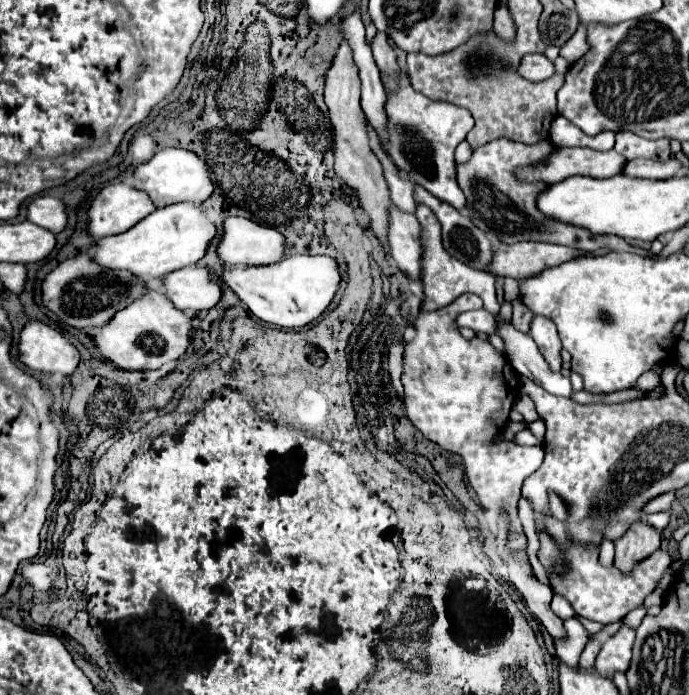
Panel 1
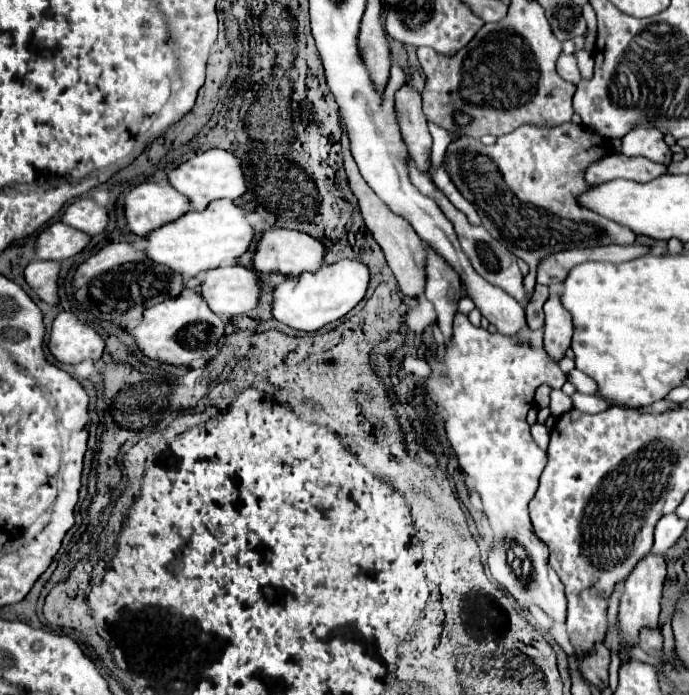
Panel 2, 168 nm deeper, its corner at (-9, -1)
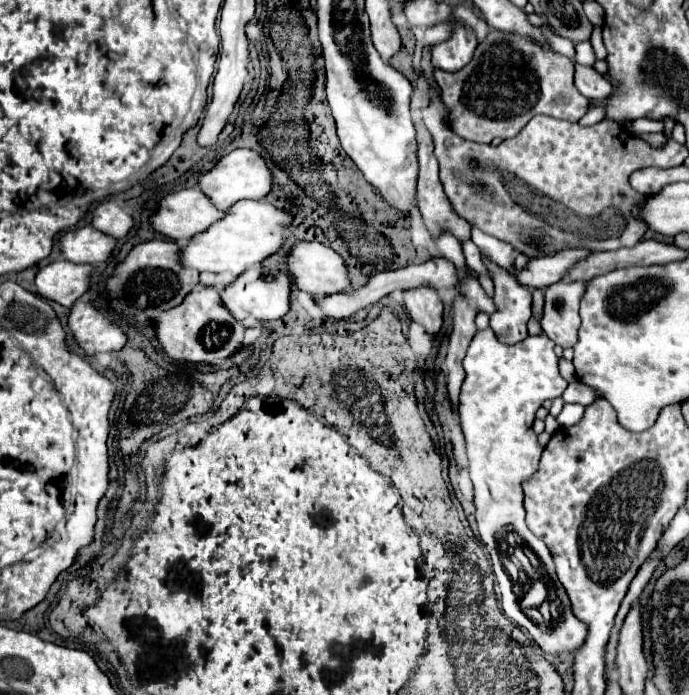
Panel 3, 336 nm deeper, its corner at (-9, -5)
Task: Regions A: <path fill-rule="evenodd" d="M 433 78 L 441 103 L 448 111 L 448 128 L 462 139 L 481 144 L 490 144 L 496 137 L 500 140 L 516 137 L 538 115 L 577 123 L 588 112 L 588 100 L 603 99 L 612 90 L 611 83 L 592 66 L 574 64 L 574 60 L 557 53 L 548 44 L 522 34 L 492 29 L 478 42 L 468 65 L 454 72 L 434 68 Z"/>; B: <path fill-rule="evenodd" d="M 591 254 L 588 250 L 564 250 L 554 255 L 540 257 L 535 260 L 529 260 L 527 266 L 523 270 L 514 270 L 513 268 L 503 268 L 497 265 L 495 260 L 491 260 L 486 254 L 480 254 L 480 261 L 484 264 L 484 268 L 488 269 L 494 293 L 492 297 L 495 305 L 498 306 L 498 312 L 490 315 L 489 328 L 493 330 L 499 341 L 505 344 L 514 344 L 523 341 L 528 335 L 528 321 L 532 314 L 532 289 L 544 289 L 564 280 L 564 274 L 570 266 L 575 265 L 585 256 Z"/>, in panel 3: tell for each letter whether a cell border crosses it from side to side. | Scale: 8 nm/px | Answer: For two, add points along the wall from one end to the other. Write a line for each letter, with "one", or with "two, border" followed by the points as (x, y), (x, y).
A: two, border (574, 64), (574, 86), (588, 99)
B: two, border (514, 270), (516, 277), (531, 290)

